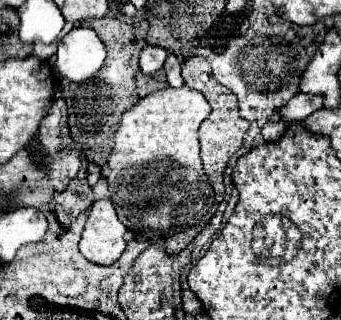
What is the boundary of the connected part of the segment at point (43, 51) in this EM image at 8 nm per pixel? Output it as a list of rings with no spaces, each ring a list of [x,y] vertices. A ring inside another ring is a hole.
[[[34,43],[34,51],[32,55],[36,55],[38,59],[48,59],[50,55],[56,53],[56,43],[52,45],[44,45],[44,43]]]

